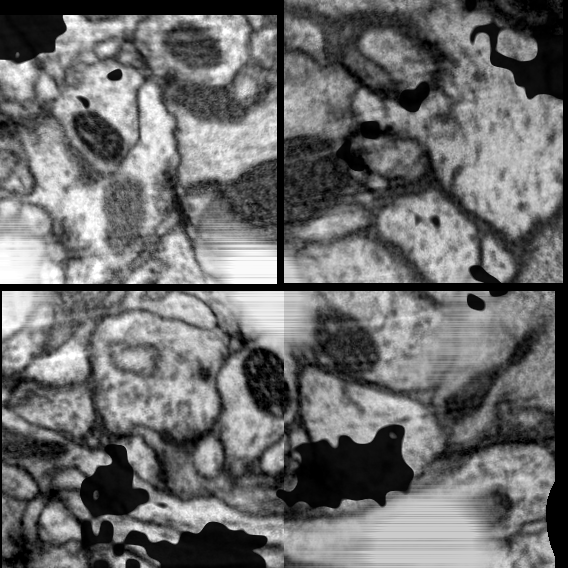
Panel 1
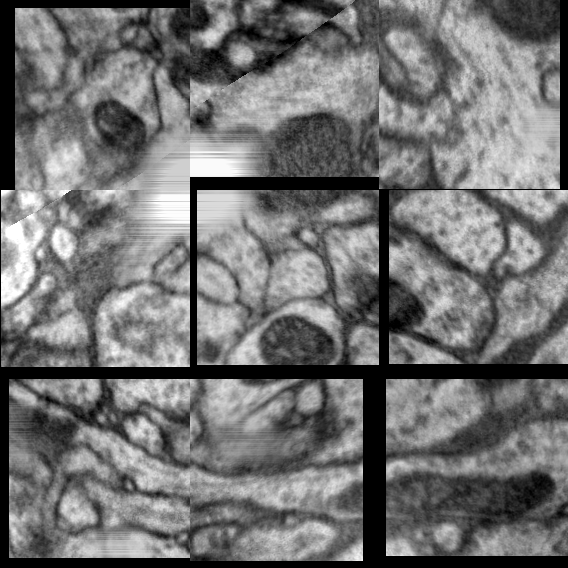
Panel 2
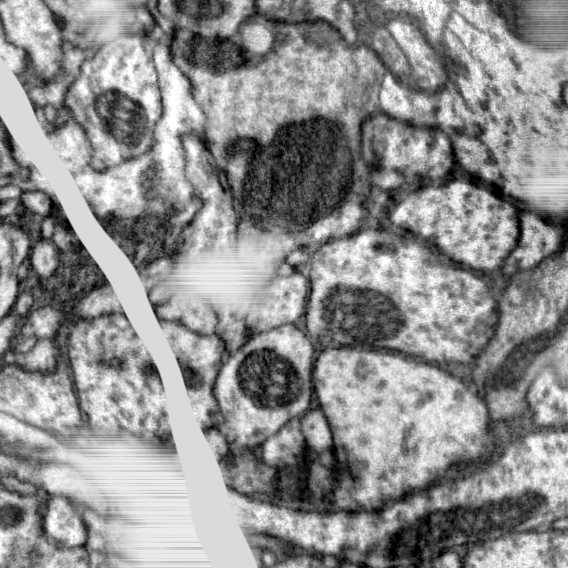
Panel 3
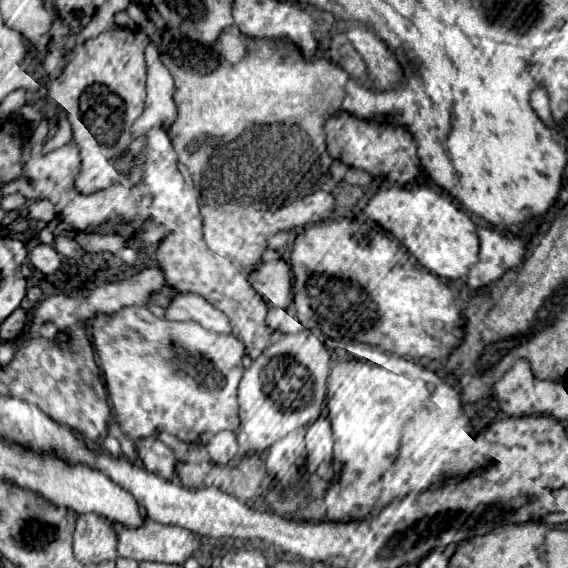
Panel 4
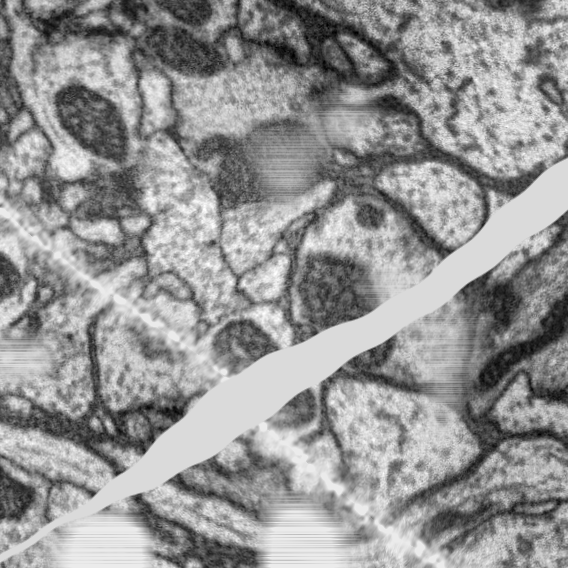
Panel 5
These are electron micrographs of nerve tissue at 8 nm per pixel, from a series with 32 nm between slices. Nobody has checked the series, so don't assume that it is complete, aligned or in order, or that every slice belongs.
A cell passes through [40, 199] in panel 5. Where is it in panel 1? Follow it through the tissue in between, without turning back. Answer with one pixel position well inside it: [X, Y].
[36, 221]

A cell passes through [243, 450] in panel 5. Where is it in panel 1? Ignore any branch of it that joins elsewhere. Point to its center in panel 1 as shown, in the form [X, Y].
[209, 458]

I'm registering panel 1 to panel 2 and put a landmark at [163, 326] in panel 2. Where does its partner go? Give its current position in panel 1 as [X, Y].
[161, 347]

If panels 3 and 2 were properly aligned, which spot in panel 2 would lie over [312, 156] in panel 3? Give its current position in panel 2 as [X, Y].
[313, 147]

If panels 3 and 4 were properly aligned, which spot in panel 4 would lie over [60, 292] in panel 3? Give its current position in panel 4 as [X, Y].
[70, 287]

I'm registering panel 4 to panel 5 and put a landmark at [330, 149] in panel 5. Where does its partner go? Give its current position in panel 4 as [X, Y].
[325, 159]

